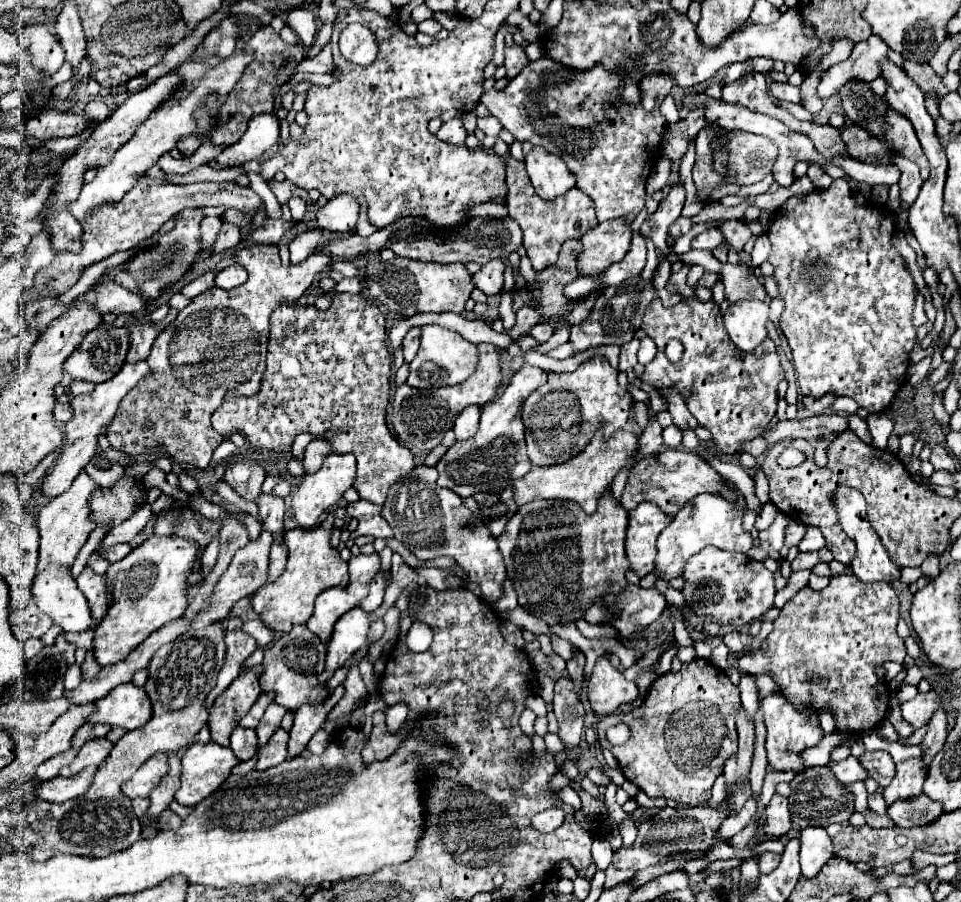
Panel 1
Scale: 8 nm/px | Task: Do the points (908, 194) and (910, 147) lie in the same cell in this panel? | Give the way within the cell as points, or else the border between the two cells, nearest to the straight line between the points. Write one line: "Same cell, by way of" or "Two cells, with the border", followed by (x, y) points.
Two cells, with the border (889, 146), (897, 154), (902, 154), (905, 158), (911, 159), (915, 164), (918, 164), (921, 178), (924, 181)

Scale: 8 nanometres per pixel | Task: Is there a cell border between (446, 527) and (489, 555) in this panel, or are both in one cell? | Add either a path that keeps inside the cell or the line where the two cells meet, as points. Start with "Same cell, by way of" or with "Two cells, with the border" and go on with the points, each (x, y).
Same cell, by way of (468, 541)

